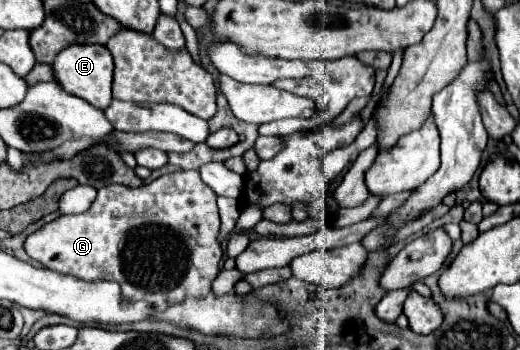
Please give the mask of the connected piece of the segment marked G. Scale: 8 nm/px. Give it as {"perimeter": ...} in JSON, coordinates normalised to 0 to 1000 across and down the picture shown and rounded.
{"perimeter":[[[346,486],[308,503],[269,537],[238,537],[231,526],[200,531],[177,594],[146,617],[115,617],[81,646],[50,686],[50,720],[85,766],[142,783],[158,800],[223,800],[246,857],[285,857],[296,880],[319,880],[362,846],[396,846],[408,800],[419,789],[427,703],[419,697],[423,617],[415,549],[400,537],[377,486]]]}

